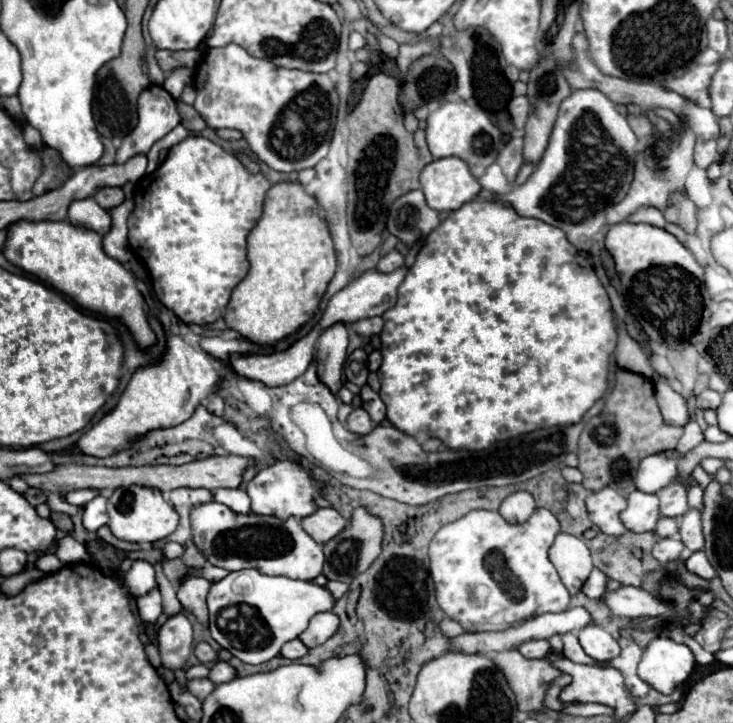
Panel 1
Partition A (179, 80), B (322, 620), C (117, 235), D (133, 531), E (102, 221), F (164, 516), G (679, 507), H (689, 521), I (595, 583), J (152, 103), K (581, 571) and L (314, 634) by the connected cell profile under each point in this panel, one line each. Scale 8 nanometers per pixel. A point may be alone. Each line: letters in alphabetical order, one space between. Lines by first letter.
A
B L
C
D F
E
G
H
I
J
K

